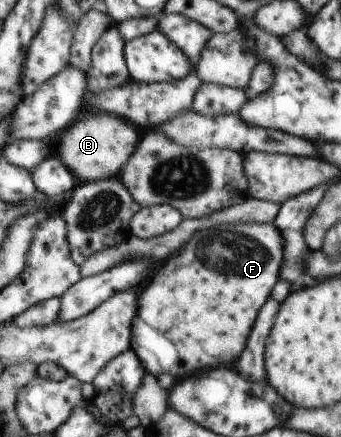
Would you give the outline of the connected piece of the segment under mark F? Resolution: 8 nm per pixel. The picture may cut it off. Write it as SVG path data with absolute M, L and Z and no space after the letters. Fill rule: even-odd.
M274 223L219 225L196 233L187 245L173 254L137 294L137 313L132 323L131 347L144 370L157 378L161 374L181 380L205 368L227 366L241 357L256 317L275 284L284 262L284 239Z

